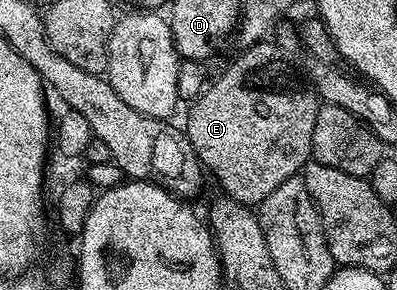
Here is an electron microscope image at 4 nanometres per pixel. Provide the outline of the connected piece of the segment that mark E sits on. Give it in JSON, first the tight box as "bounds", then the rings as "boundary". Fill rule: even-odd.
{"bounds":[184,40,320,207],"boundary":[[[269,40],[259,41],[249,46],[250,58],[241,65],[234,61],[218,78],[211,80],[203,89],[199,97],[195,97],[189,106],[190,114],[186,117],[184,132],[186,138],[192,143],[194,153],[201,164],[208,170],[209,176],[218,180],[218,185],[223,194],[238,201],[242,205],[257,207],[262,204],[284,179],[292,179],[299,176],[307,161],[312,157],[312,127],[316,127],[316,115],[320,99],[312,99],[312,95],[288,95],[288,93],[262,93],[256,89],[250,89],[246,85],[246,77],[251,83],[256,79],[250,79],[250,73],[264,65],[266,59],[274,57],[274,52],[279,48],[277,44]]]}

